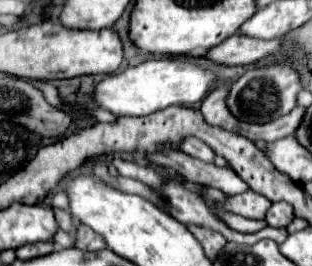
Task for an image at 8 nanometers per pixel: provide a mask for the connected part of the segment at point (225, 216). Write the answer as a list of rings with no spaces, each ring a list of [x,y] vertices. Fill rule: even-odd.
[[[213,208],[213,212],[227,222],[227,226],[231,226],[233,230],[237,232],[257,232],[261,228],[267,226],[265,220],[251,220],[251,218],[243,218],[243,216],[235,216],[235,214],[229,214],[229,212],[223,212],[223,210],[217,210]]]

